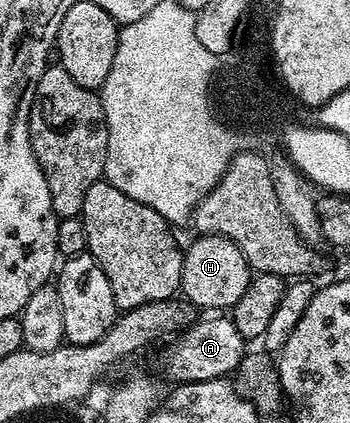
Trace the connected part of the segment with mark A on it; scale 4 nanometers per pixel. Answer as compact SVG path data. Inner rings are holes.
M214 314L211 320L199 319L189 328L181 333L175 339L174 345L166 352L166 372L174 379L174 382L189 382L192 380L220 380L229 377L231 373L237 369L238 363L242 361L243 356L248 351L247 341L243 340L242 335L236 326L233 319L226 314Z

